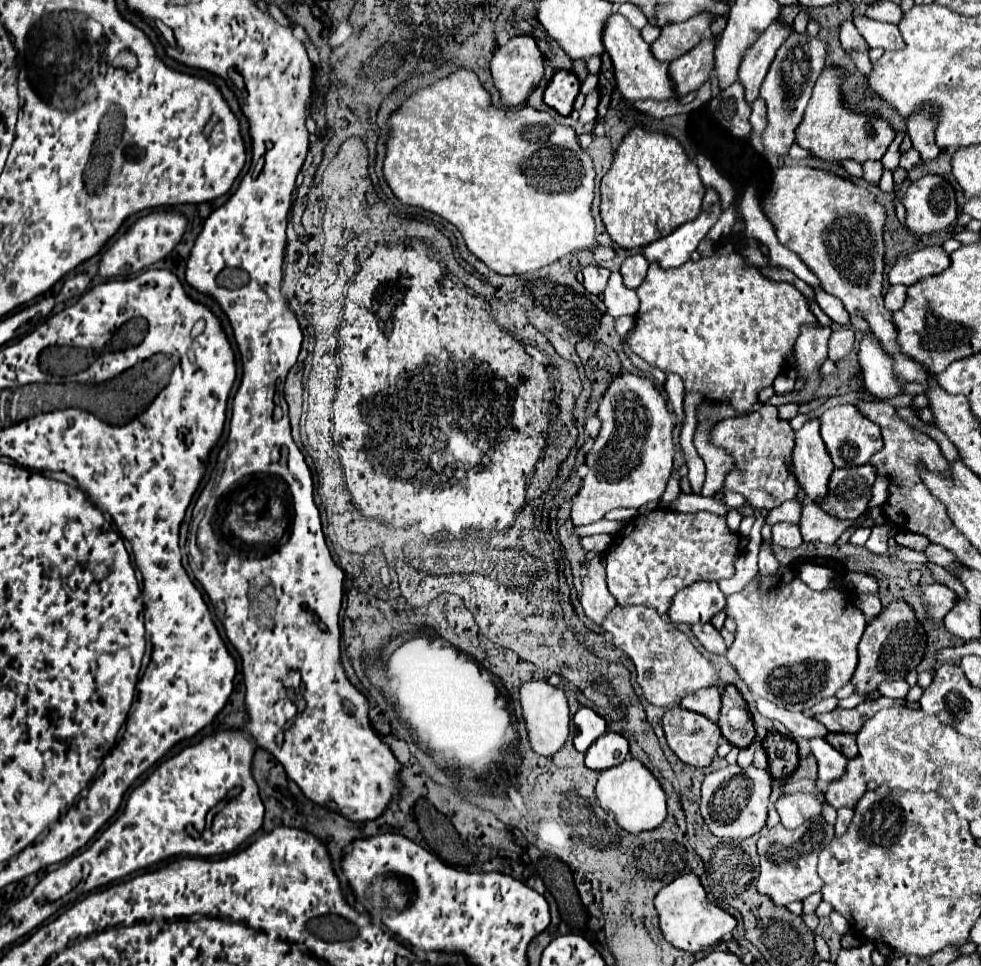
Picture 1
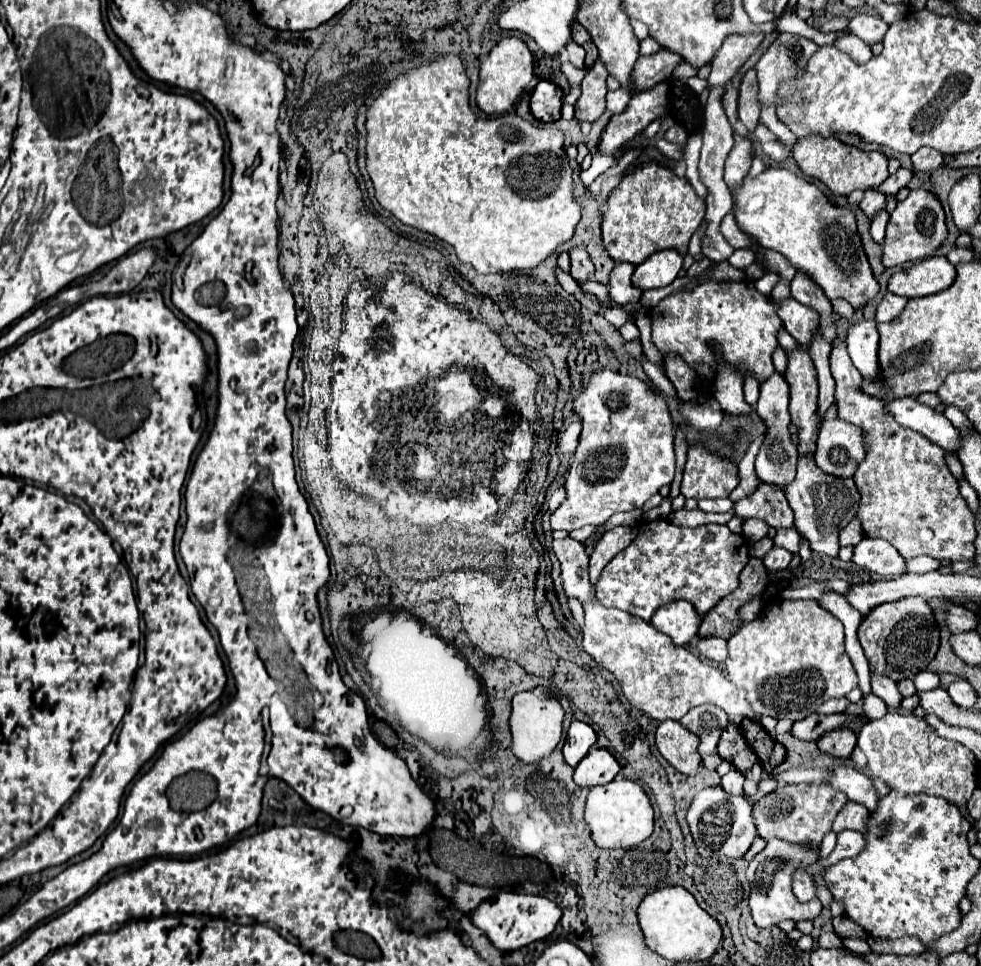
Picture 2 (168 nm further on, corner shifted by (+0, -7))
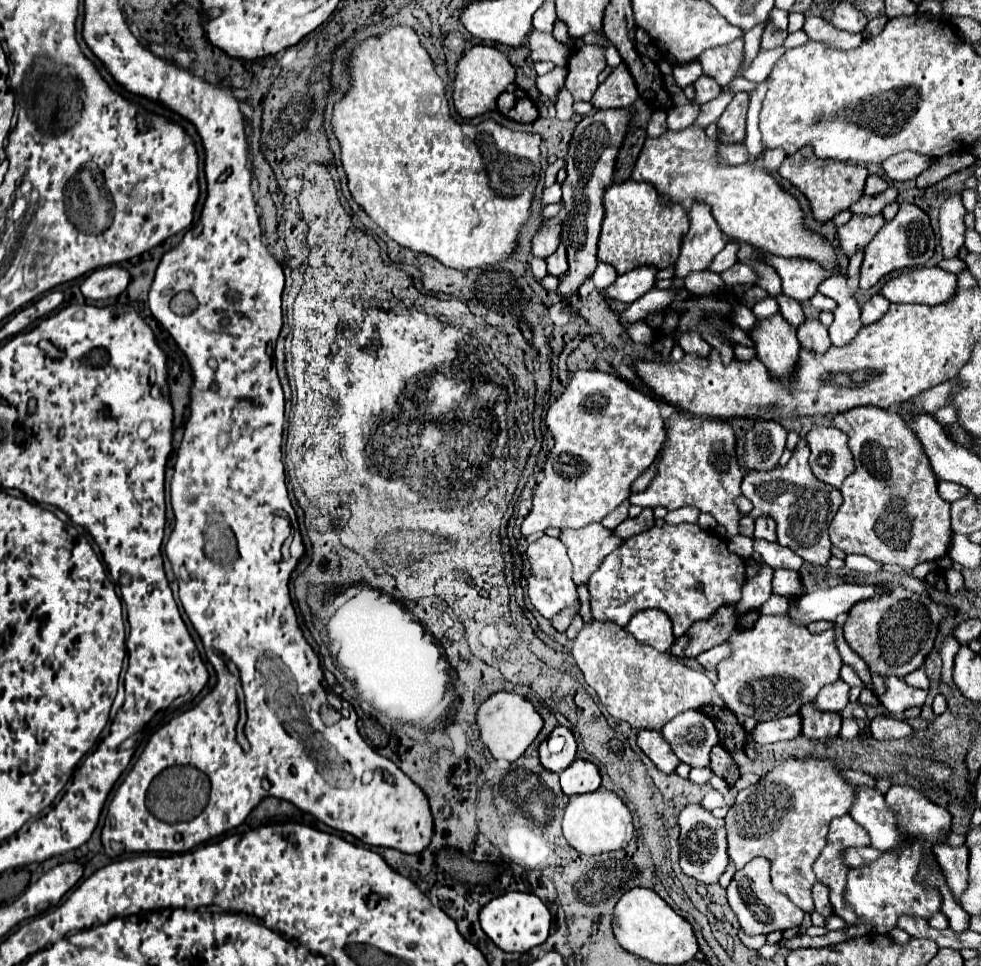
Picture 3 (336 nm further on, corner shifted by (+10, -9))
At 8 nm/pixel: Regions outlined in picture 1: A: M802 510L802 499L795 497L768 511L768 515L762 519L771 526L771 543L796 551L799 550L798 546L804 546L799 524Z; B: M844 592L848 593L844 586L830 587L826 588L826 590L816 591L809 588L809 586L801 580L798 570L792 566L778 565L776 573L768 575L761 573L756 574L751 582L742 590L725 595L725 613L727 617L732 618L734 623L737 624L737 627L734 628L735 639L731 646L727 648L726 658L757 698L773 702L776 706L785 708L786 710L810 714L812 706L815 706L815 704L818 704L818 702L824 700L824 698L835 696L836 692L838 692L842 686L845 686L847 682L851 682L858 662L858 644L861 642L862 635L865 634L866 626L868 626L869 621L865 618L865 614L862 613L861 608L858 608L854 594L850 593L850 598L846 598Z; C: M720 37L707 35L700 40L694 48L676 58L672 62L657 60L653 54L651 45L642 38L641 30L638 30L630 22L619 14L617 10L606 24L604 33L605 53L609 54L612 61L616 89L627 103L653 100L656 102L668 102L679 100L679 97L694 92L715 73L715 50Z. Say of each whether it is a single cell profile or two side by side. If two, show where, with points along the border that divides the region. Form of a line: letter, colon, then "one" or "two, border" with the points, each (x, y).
A: two, border (798, 523), (777, 521), (771, 526)
B: one
C: two, border (670, 62), (668, 70), (676, 84), (676, 92), (679, 96)

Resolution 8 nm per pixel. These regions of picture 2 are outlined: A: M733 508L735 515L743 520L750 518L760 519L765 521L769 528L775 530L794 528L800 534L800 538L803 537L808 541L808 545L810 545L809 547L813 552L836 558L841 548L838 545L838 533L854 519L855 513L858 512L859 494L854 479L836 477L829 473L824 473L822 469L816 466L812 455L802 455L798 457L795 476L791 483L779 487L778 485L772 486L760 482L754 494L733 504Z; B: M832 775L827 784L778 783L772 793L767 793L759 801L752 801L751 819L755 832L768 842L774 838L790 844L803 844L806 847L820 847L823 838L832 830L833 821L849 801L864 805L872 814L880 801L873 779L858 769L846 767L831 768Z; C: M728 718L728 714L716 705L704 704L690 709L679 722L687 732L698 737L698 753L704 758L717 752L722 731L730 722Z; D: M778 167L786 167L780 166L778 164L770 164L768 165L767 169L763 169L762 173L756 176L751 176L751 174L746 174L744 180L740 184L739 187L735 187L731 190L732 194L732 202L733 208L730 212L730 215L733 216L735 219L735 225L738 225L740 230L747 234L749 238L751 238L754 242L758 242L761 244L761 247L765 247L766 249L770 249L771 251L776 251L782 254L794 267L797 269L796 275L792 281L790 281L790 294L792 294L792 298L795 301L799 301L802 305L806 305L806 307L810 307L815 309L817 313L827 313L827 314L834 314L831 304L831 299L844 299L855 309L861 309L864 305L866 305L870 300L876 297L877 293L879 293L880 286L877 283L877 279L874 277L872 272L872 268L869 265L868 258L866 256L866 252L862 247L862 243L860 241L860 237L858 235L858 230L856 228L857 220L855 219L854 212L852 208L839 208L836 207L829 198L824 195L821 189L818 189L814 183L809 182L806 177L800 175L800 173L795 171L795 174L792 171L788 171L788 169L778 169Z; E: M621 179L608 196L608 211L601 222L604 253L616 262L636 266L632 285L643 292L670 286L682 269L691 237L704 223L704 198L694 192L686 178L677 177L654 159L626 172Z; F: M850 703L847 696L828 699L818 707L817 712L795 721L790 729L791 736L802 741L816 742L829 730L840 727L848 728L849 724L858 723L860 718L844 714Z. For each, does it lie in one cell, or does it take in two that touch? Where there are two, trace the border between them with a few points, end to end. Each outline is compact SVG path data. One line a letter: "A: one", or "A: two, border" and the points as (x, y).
A: two, border (783, 487), (782, 491), (792, 511), (793, 527)
B: two, border (827, 784), (840, 789), (849, 800)
C: one
D: two, border (797, 271), (805, 272), (830, 300)
E: two, border (683, 255), (672, 248), (665, 248), (650, 254), (636, 266)
F: two, border (817, 711), (820, 715), (839, 712), (843, 714)

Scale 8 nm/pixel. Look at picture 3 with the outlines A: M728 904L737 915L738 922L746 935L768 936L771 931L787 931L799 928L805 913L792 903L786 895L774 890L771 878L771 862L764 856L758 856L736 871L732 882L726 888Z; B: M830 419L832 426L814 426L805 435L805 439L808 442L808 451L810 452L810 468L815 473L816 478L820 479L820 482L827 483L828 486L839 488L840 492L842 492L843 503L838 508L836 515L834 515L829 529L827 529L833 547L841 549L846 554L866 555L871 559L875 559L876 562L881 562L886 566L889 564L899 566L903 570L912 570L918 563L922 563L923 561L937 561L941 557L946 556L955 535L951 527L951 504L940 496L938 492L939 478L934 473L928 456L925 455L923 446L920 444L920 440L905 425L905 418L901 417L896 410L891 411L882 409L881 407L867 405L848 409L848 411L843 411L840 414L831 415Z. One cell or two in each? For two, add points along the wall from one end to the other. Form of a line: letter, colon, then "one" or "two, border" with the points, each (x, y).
A: one
B: two, border (832, 426), (841, 430), (847, 437), (853, 463), (851, 473), (841, 483), (839, 488)

